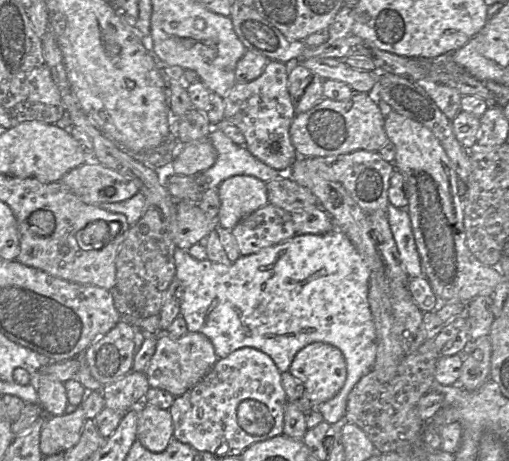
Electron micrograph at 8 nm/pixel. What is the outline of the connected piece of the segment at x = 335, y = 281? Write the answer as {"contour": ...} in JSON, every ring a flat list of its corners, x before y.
{"contour":[[338,229,325,234,302,234,240,257,230,266,209,260,198,261,188,251,176,248,175,277,183,287,180,315,188,332,205,335,212,343,218,359,232,352,252,347,271,357,281,373,289,372,295,355,313,342,338,348,347,366,345,384,332,399,313,405,330,425,344,422,348,394,373,367,377,355,377,335,368,302,369,270,348,237]]}

